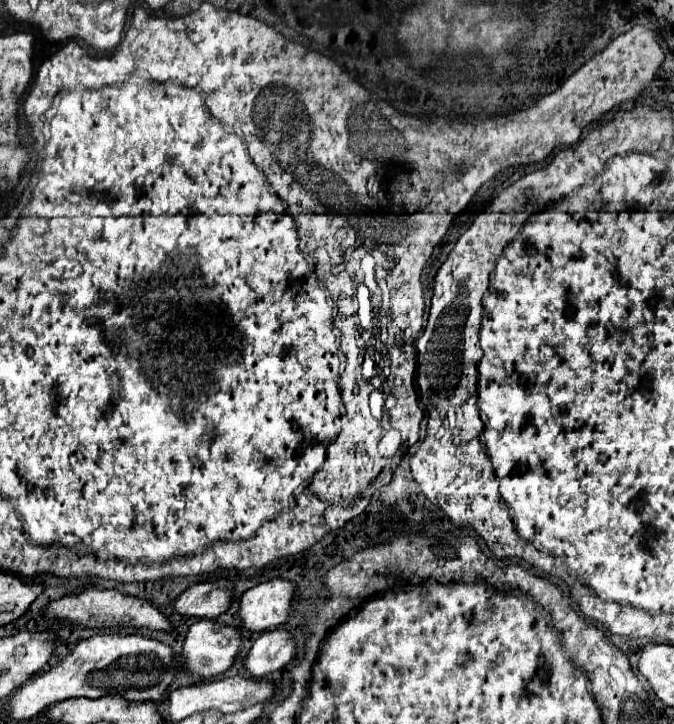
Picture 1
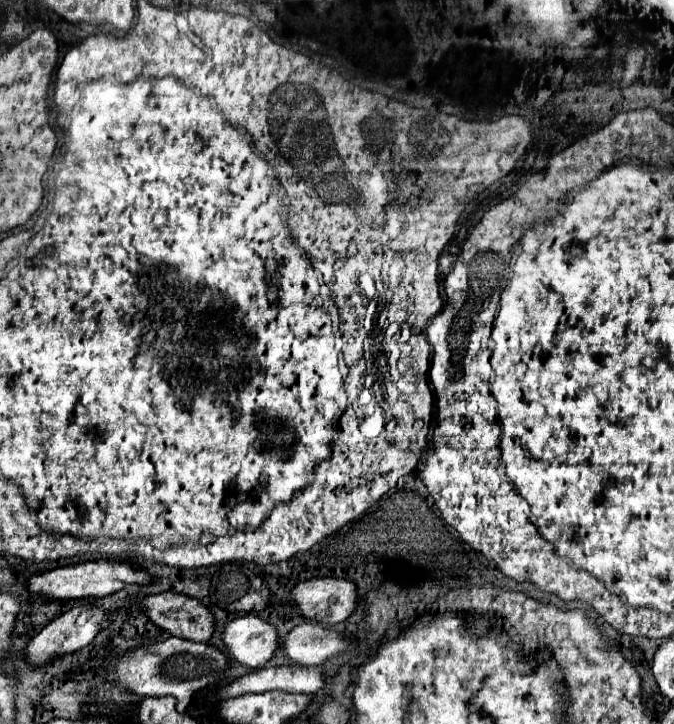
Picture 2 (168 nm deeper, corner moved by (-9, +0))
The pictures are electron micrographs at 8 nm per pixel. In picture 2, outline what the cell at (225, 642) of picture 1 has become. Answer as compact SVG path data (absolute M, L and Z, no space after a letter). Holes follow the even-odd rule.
M245 614L227 622L223 644L231 660L255 670L273 658L279 648L279 634L271 622L257 614Z

